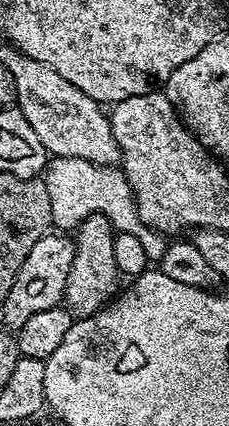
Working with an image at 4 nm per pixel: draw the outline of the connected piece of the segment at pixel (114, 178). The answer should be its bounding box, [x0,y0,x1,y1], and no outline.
[42,157,167,263]

